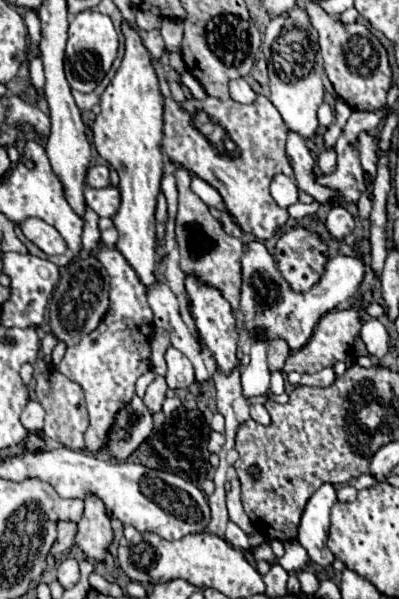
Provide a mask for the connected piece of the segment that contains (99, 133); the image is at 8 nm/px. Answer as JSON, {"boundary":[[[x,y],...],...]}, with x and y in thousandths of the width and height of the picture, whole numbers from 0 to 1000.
{"boundary":[[[306,37],[306,57],[316,63],[316,87],[306,107],[256,157],[256,187],[236,200],[236,244],[246,257],[296,287],[301,294],[301,327],[306,344],[286,361],[286,377],[296,384],[291,414],[321,434],[321,441],[346,454],[356,474],[376,481],[391,471],[391,367],[386,347],[401,324],[406,301],[406,187],[411,160],[396,147],[396,127],[381,110],[381,93],[366,83],[351,57]]]}

